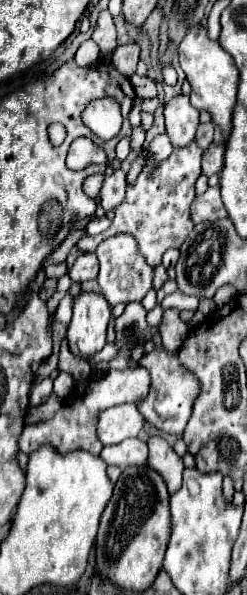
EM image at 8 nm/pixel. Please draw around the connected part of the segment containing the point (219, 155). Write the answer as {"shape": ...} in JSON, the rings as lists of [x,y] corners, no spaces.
{"shape":[[[210,145],[202,155],[202,173],[206,177],[220,173],[224,167],[224,145]]]}

